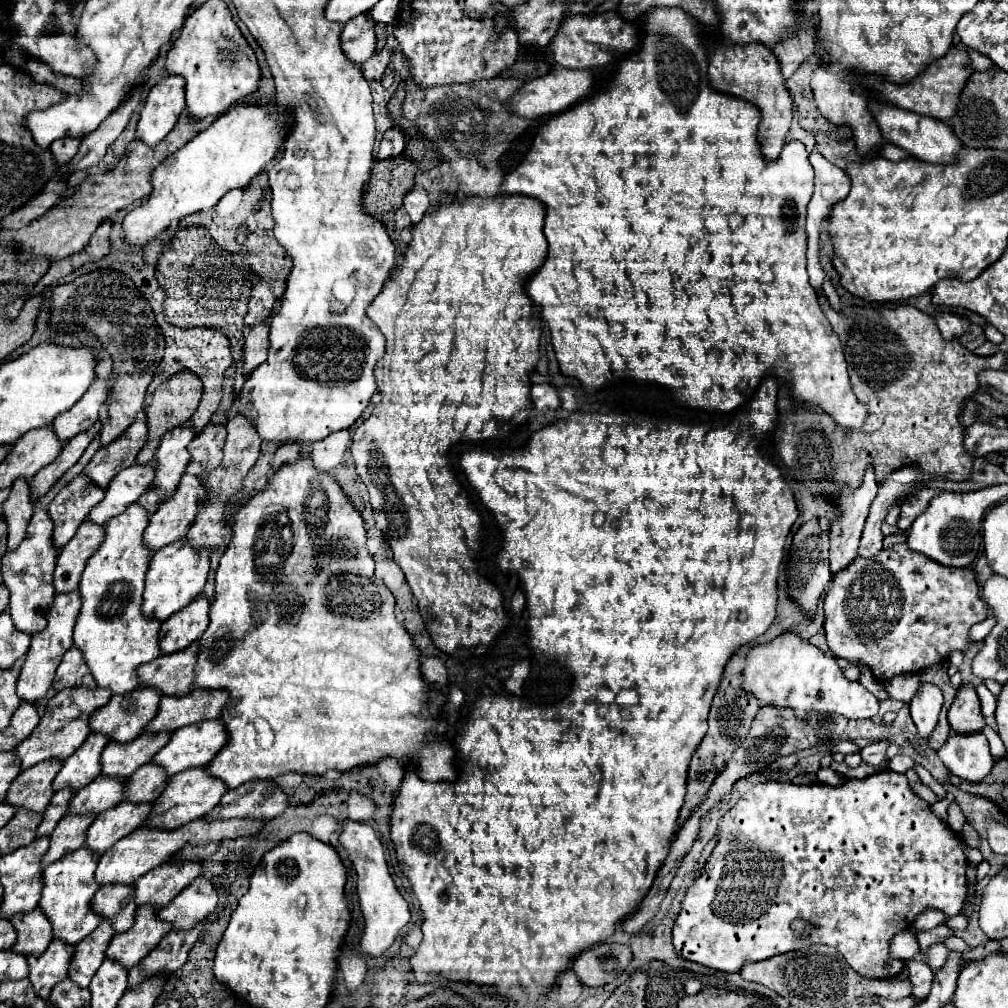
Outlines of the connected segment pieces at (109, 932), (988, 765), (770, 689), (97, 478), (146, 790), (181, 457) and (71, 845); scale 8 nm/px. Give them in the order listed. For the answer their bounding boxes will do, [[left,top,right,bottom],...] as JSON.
[[69,920,115,988],[937,732,993,782],[743,630,879,720],[83,420,147,490],[123,764,169,804],[137,426,195,514],[41,816,95,866]]

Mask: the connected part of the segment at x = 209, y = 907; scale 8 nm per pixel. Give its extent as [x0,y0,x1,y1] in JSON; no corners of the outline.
[157,876,217,930]

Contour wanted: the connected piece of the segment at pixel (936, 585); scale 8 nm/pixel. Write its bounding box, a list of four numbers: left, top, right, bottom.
[825,544,987,680]

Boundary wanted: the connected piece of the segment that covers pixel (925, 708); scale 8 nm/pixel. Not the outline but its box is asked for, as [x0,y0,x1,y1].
[909,684,943,738]

